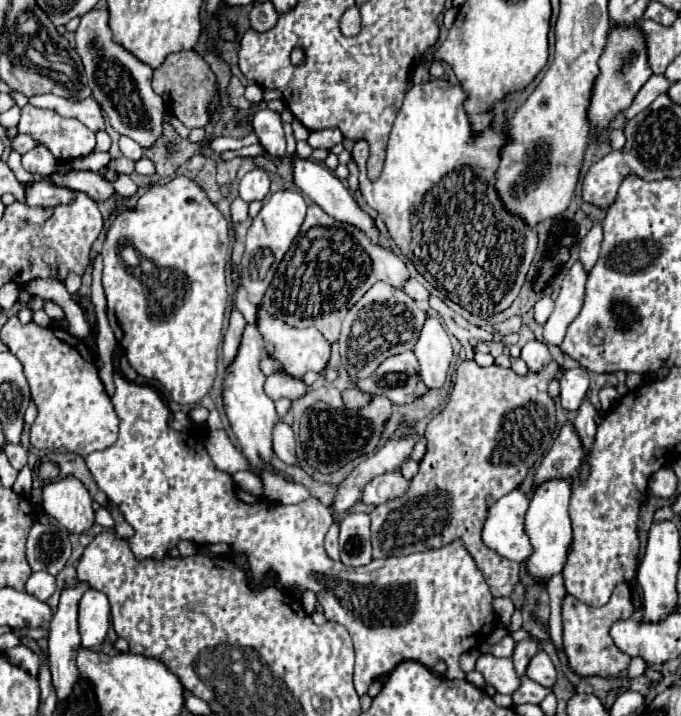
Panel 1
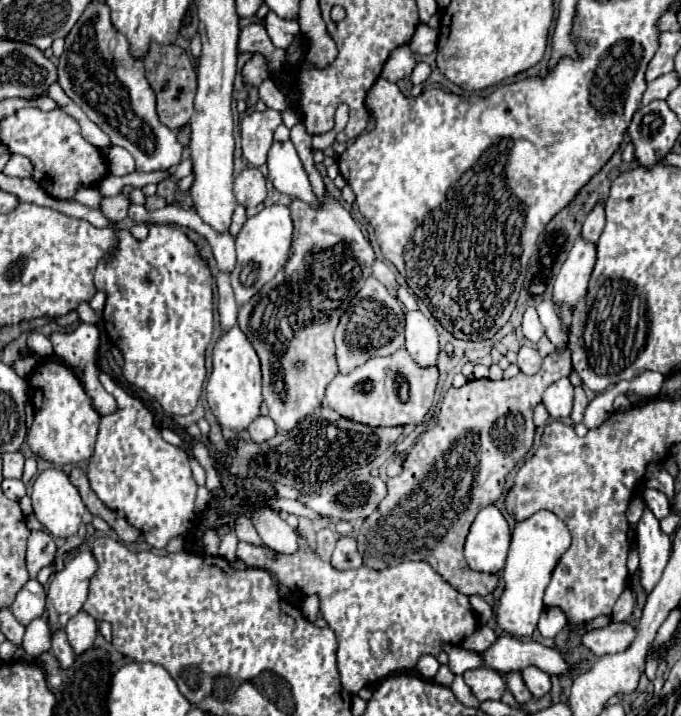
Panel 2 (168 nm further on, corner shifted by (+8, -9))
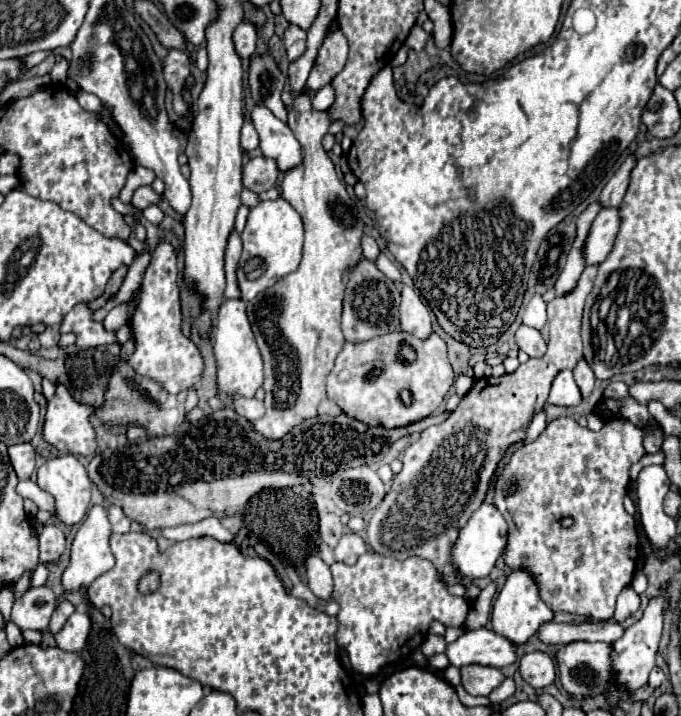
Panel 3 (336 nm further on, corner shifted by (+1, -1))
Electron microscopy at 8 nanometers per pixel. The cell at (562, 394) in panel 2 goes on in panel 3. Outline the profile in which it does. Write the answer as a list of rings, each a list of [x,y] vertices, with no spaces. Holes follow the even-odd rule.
[[[571,370],[559,372],[557,378],[553,380],[553,386],[551,386],[549,404],[555,404],[555,406],[577,406],[579,402],[581,402],[581,392],[579,392],[579,386],[575,384],[573,372]]]

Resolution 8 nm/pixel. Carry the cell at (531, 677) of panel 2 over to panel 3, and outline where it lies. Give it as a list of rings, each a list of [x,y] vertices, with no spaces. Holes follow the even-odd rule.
[[[545,652],[523,654],[519,672],[521,672],[523,680],[537,690],[553,684],[553,680],[555,680],[555,664],[553,664],[551,656]]]

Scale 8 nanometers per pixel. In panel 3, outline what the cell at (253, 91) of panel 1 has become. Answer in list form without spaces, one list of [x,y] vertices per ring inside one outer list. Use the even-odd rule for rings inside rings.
[[[257,104],[251,110],[251,120],[259,132],[259,138],[261,138],[259,148],[261,148],[263,156],[273,158],[281,172],[293,170],[303,162],[301,144],[297,142],[297,138],[293,136],[291,128],[285,122],[275,118],[261,104]]]

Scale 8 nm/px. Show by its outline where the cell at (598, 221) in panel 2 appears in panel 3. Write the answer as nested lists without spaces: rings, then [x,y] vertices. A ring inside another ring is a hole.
[[[629,156],[623,166],[613,174],[613,178],[605,184],[601,196],[599,196],[599,204],[601,208],[617,208],[619,206],[619,200],[623,200],[623,194],[627,190],[627,184],[629,184],[629,172],[631,168],[635,166],[635,158]]]

